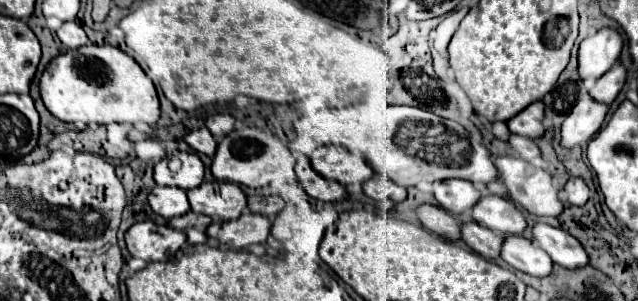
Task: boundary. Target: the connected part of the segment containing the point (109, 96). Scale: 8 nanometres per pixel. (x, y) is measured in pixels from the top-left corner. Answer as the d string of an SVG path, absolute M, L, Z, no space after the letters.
M86 45L86 47L80 47L76 53L68 51L68 53L58 55L42 73L40 95L48 111L66 123L78 123L78 121L94 123L96 121L100 125L108 125L112 121L116 123L144 121L148 125L154 125L160 119L160 101L158 101L154 83L144 75L144 71L138 67L138 63L130 55L110 45L104 45L104 47Z

